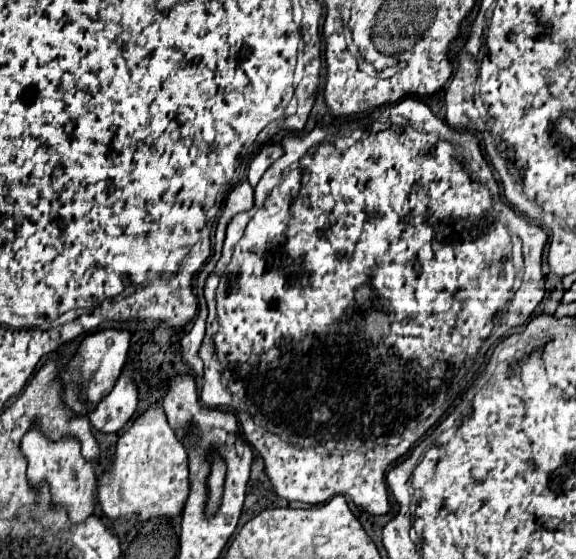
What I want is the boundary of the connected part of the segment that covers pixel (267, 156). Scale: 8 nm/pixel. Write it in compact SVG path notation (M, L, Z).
M278 143L266 145L266 147L252 159L252 163L250 163L250 167L248 167L248 183L250 183L252 187L256 187L256 183L258 183L260 177L266 173L266 169L268 169L274 161L278 161L282 155L284 155L284 151L282 151L282 147L280 147Z

